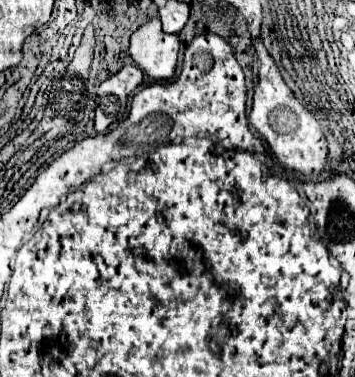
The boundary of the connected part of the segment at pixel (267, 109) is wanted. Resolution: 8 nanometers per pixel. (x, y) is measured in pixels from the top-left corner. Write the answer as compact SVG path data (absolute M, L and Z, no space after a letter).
M273 60L269 64L271 66L263 66L257 70L257 84L249 122L267 140L269 148L281 164L309 178L317 178L321 176L321 170L327 162L327 140L323 136L323 130L313 114L295 98L291 88L281 78L281 72L273 66Z

